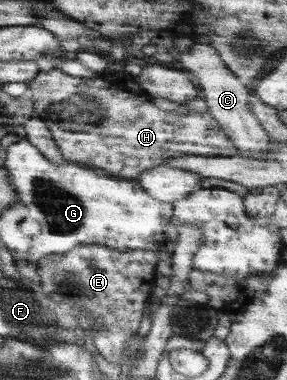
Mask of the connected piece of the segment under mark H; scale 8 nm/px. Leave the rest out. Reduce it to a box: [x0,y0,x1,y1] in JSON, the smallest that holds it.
[26,67,236,180]

